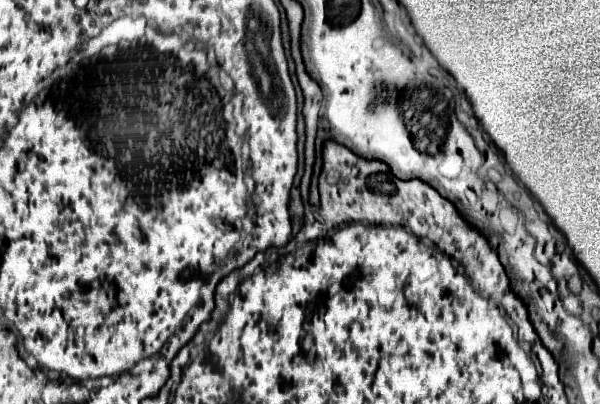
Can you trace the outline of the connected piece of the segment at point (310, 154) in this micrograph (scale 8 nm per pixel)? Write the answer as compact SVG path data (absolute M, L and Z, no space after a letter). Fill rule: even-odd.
M298 60L296 76L298 76L300 88L302 88L302 92L304 92L304 118L306 118L305 168L300 184L301 197L304 204L305 202L310 203L310 180L312 180L311 177L315 162L316 124L318 124L318 110L320 110L322 90L320 90L320 86L310 78L310 74L306 72L302 60Z

